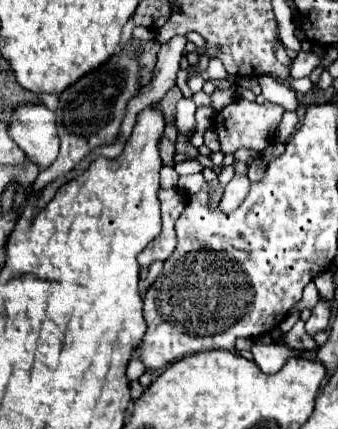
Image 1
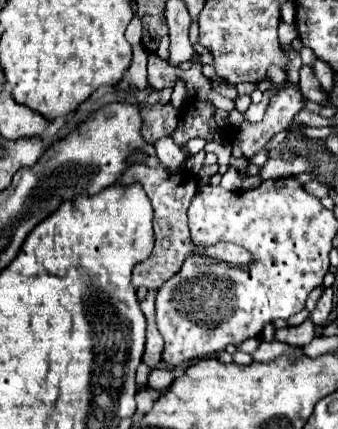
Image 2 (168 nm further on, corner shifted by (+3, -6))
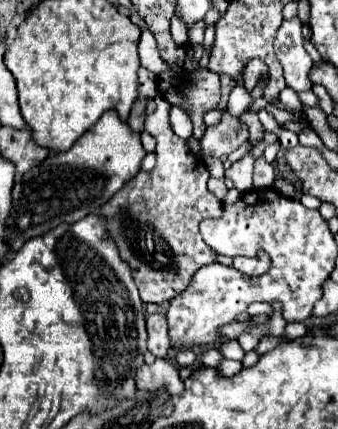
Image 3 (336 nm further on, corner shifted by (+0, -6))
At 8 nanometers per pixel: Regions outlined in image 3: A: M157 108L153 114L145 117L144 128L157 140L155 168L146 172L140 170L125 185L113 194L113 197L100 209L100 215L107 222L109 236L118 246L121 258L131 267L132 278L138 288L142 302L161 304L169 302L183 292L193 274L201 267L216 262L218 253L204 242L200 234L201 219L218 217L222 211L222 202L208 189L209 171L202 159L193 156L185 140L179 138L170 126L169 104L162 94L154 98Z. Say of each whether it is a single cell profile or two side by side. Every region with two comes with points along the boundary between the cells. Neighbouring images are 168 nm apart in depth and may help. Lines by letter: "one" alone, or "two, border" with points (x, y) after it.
A: one

